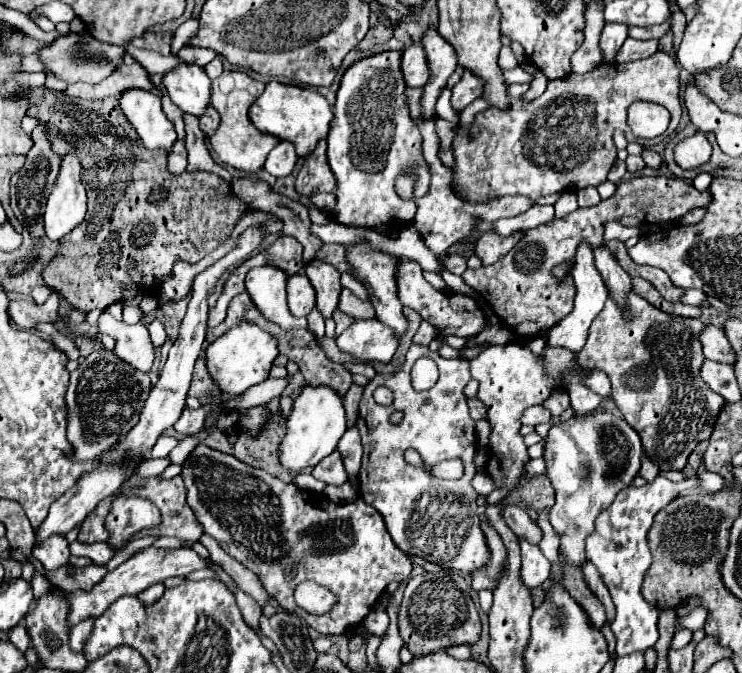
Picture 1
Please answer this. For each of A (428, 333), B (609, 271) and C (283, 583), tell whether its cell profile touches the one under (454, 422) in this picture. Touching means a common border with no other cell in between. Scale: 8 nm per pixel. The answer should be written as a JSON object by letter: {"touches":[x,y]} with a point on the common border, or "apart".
{"A":{"touches":[420,345]},"B":"apart","C":{"touches":[385,525]}}

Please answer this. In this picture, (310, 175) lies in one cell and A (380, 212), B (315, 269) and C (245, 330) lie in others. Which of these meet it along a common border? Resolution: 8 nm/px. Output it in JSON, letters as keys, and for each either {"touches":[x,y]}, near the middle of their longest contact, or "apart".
{"A":{"touches":[330,165]},"B":"apart","C":"apart"}

